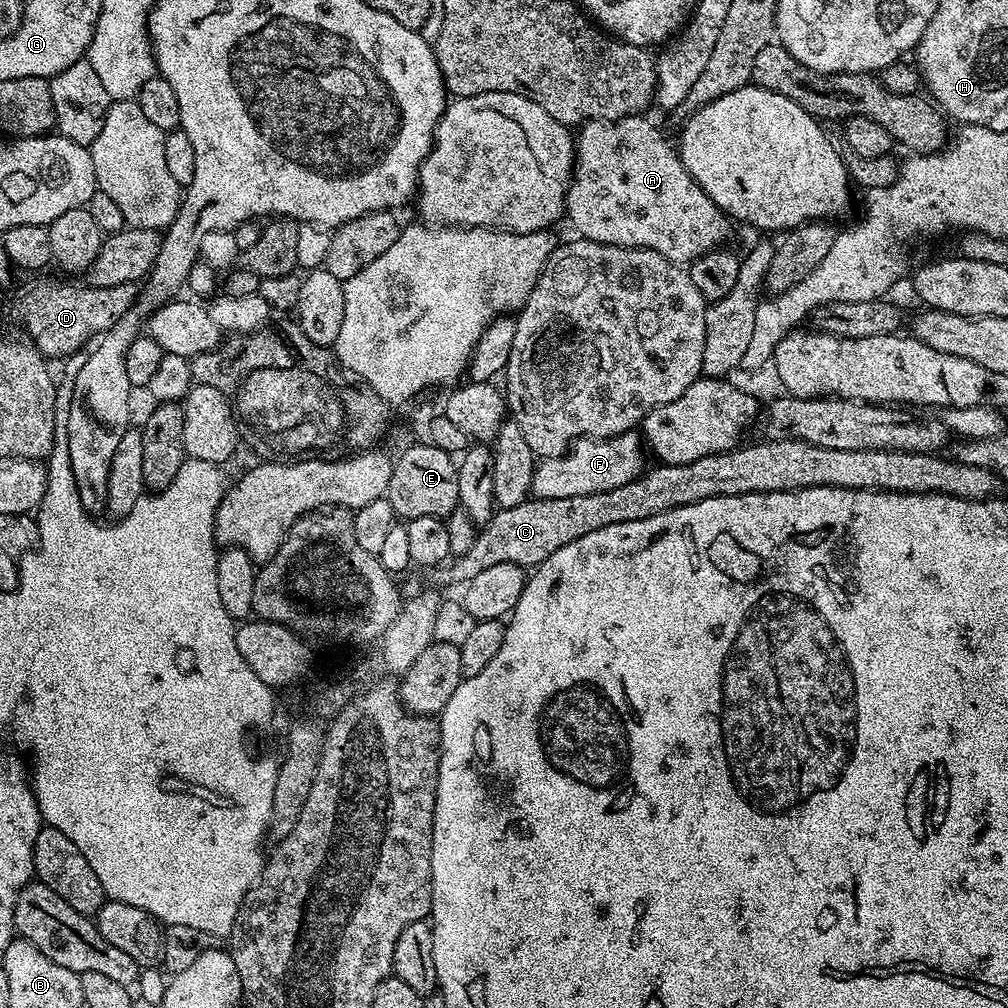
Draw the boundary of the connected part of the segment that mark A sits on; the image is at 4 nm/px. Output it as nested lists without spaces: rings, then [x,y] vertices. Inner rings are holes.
[[[647,115],[627,116],[621,120],[586,120],[574,136],[576,162],[568,195],[564,197],[566,220],[585,240],[623,248],[645,248],[662,254],[670,262],[687,266],[700,256],[727,245],[729,217],[694,182],[680,160],[680,153],[648,121]]]

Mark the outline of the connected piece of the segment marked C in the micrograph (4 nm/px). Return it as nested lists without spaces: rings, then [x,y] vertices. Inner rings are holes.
[[[764,440],[762,444],[745,443],[728,452],[710,454],[694,462],[649,467],[644,475],[626,482],[626,486],[618,486],[618,490],[582,494],[578,498],[527,498],[513,508],[493,511],[488,523],[477,531],[476,541],[470,550],[455,557],[443,569],[444,576],[450,583],[460,586],[498,563],[535,566],[550,558],[554,550],[570,546],[574,538],[602,530],[602,526],[650,518],[706,498],[834,486],[871,492],[941,492],[947,496],[985,501],[995,497],[999,493],[996,491],[1002,487],[1000,477],[982,466],[961,464],[955,458],[943,460],[943,455],[930,452],[830,450],[801,440]]]

